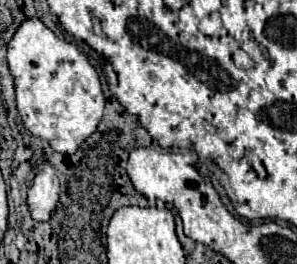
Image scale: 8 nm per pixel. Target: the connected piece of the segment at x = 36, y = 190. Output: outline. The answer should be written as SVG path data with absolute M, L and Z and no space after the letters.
M44 164L28 190L28 208L34 220L44 222L54 214L58 204L58 192L60 182L54 174L54 168L50 164Z

